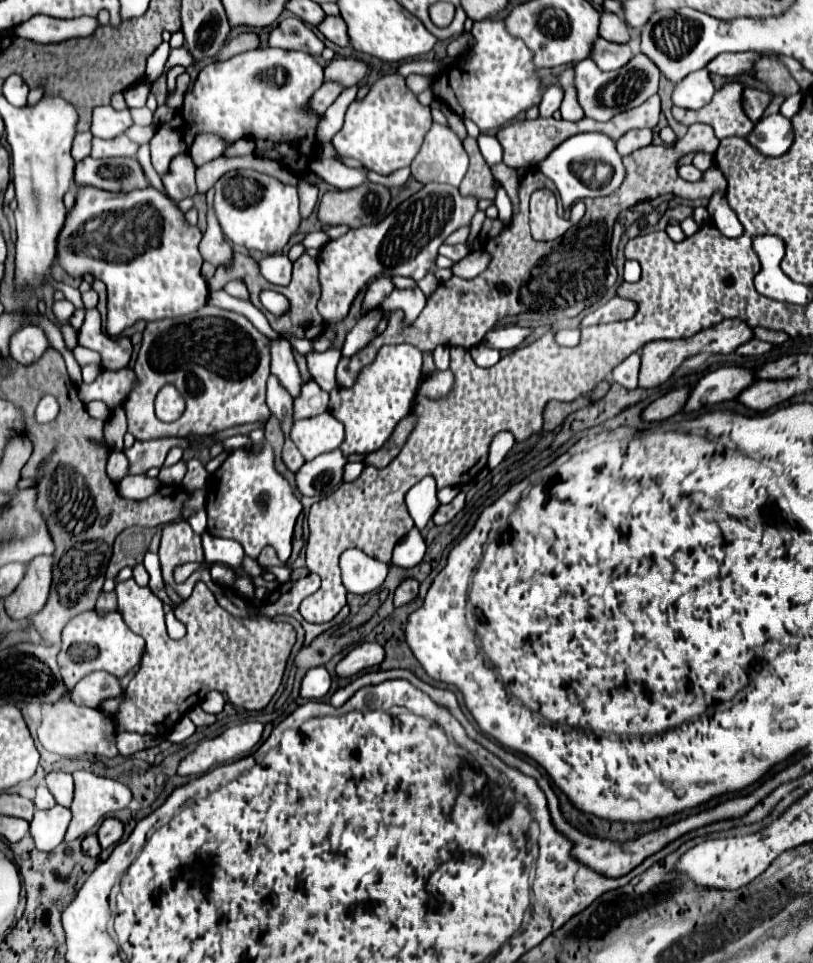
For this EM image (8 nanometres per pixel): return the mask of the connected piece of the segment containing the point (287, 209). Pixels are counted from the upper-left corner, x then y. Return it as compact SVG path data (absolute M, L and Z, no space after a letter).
M234 169L214 183L214 213L228 241L262 253L278 253L300 225L298 191L252 169Z

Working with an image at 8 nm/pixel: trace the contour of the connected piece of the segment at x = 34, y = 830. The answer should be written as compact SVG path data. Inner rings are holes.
M54 805L46 811L36 811L30 821L30 835L40 851L52 851L64 841L66 827L70 823L70 809Z

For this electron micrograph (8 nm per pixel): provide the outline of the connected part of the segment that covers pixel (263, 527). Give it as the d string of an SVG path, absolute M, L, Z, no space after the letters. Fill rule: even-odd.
M264 441L258 455L236 449L212 473L206 483L206 513L210 535L238 541L252 559L256 559L266 545L272 545L280 561L286 563L292 553L294 523L302 513L302 505L292 493L290 483L274 469L272 447Z

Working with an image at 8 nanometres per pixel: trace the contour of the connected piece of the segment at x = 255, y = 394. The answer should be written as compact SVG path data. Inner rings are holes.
M206 303L206 307L186 317L148 323L134 371L138 375L138 385L126 399L124 411L128 417L128 433L132 433L136 441L188 437L190 433L206 437L232 425L270 417L266 405L270 339L240 313ZM188 353L190 357L184 357ZM166 383L178 387L180 395L186 399L186 409L174 423L162 423L154 415L154 397Z

